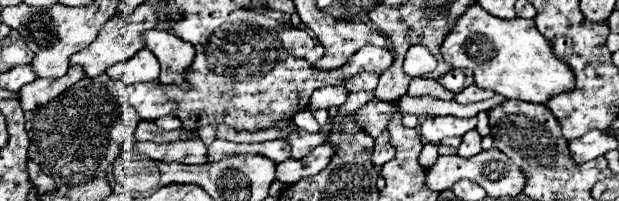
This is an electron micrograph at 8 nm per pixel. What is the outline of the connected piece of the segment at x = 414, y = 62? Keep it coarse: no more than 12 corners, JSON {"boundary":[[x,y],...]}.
{"boundary":[[425,46],[407,50],[403,70],[415,78],[435,69]]}

